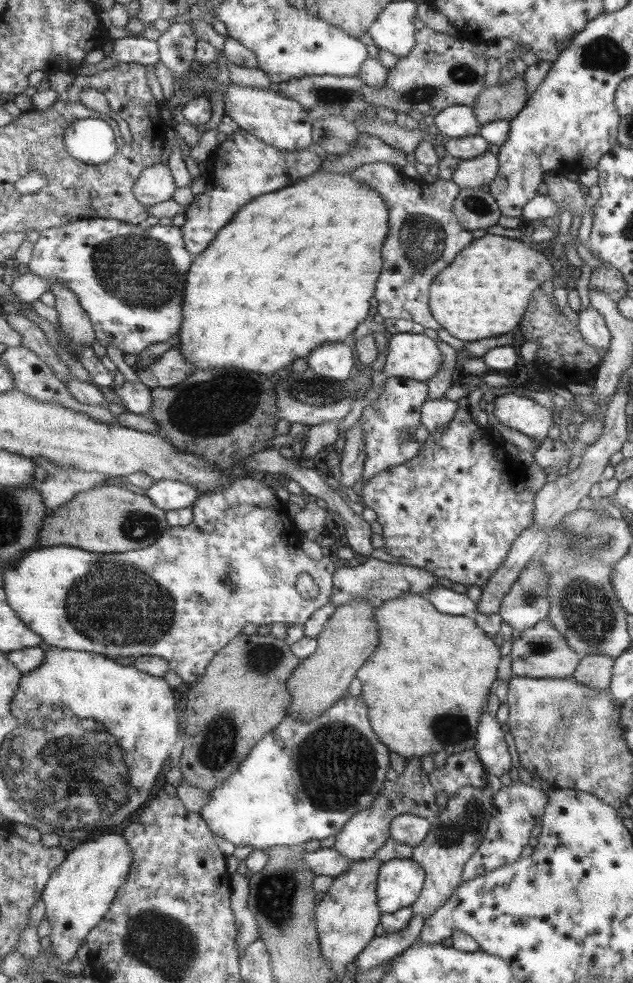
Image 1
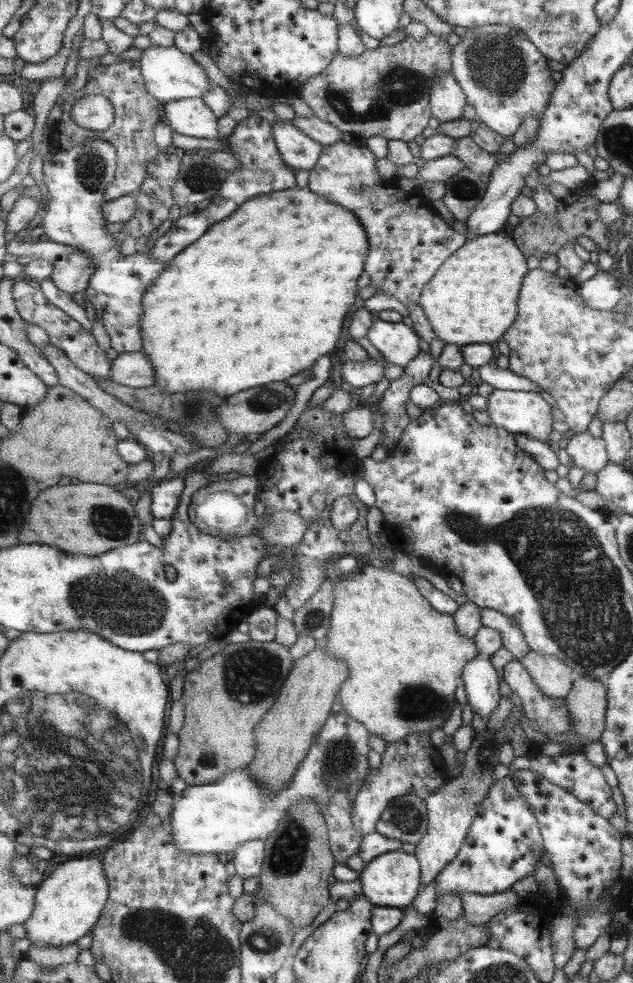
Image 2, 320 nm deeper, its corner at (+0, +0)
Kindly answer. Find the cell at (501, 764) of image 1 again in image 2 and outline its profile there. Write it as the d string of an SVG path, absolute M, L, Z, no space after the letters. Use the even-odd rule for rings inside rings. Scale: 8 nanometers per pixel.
M480 654L472 658L465 666L462 679L469 705L483 720L488 720L502 699L499 692L499 672L491 664L490 658Z

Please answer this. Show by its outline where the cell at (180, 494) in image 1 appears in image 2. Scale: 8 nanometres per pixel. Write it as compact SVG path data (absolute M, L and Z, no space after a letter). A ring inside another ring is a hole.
M181 475L167 477L151 488L151 513L154 519L172 519L179 506L186 479Z

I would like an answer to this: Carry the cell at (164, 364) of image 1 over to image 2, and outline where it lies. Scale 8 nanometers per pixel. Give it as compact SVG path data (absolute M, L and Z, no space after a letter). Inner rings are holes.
M142 350L120 353L112 362L110 378L130 388L155 385L153 365Z

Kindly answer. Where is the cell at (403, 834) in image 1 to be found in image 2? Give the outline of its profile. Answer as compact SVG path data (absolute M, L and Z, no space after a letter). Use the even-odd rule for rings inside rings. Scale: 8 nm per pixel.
M406 794L387 807L376 824L376 831L383 836L418 845L428 833L429 823L426 800Z

